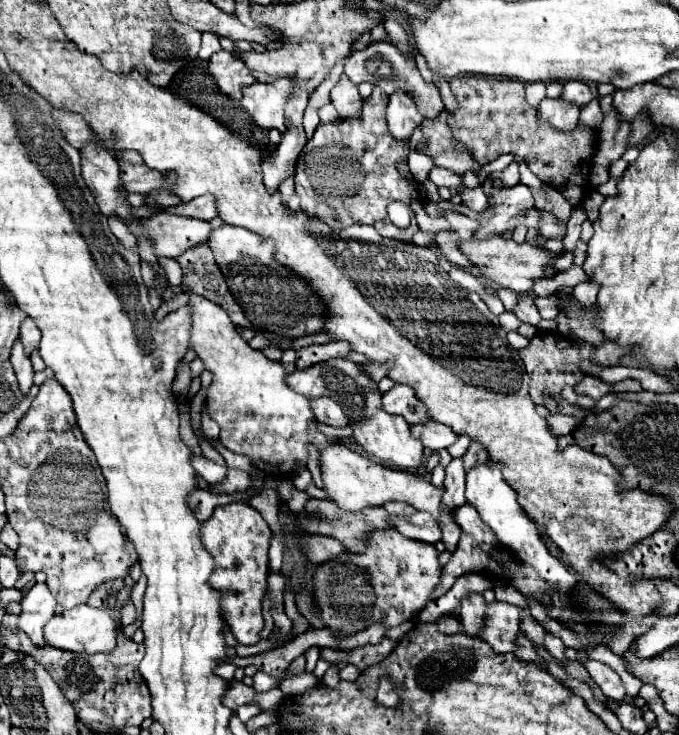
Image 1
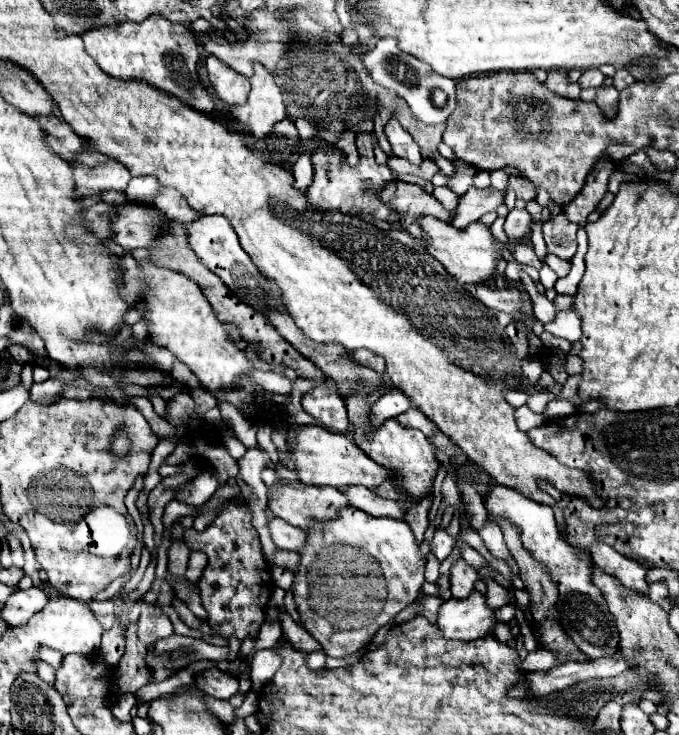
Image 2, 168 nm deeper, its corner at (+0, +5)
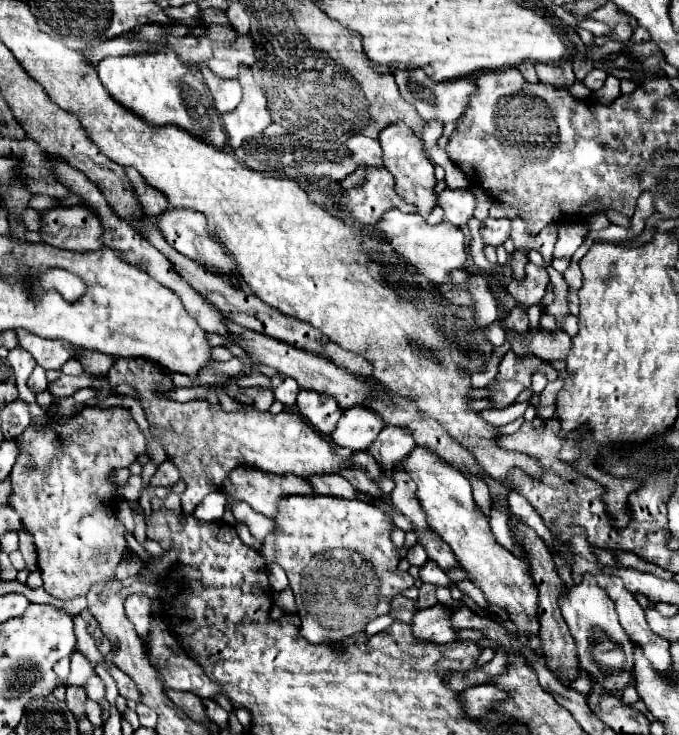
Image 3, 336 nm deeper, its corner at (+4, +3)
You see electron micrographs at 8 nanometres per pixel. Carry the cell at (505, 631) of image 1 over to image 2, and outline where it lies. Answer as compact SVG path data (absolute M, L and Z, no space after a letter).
M473 592L467 600L447 600L441 610L439 610L439 620L437 626L443 630L445 638L453 638L453 640L477 640L477 638L485 638L485 636L493 636L495 626L499 624L499 620L495 618L495 610L487 604L485 596L479 592Z

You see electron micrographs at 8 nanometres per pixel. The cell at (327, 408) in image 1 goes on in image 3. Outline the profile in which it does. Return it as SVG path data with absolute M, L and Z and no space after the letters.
M299 390L295 404L299 414L305 416L321 434L331 434L331 428L335 428L335 422L341 418L341 410L333 398L315 394L311 390Z

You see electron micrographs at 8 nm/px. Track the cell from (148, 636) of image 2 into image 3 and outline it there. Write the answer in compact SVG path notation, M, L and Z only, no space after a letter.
M133 594L125 602L125 614L135 624L137 634L145 640L149 624L151 624L151 598L145 594Z

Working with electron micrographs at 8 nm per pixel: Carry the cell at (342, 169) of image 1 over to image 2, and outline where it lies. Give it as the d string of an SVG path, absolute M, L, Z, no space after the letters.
M359 132L355 136L355 144L357 144L357 150L361 156L361 166L357 166L357 168L347 164L347 156L337 146L319 148L311 154L315 174L313 174L313 184L303 190L307 202L319 210L339 210L347 216L367 214L367 216L373 216L373 220L399 222L401 220L399 212L395 212L389 204L385 204L379 198L379 192L393 180L393 172L375 162L375 156L373 156L373 150L377 144L375 132Z

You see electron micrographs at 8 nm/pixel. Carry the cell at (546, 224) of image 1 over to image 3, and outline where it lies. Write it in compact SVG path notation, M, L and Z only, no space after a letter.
M487 218L487 220L481 222L481 230L479 232L481 232L485 244L499 246L509 238L509 230L511 230L511 220L509 218L501 218L501 220Z

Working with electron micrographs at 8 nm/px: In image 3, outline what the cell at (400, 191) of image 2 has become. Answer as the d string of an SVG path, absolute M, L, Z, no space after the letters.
M365 168L363 184L341 192L341 196L343 216L365 226L375 224L389 208L399 208L401 212L415 210L395 194L395 182L383 168Z

